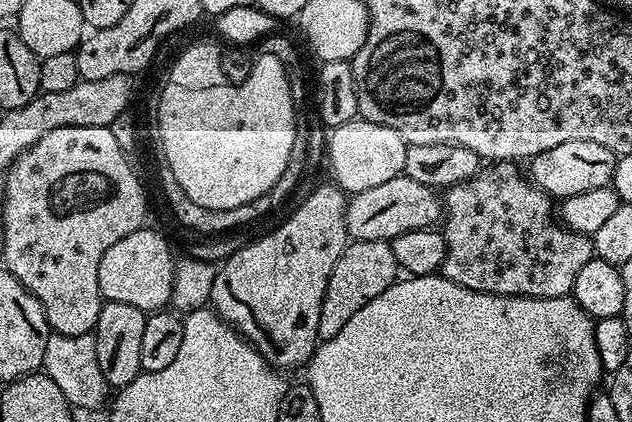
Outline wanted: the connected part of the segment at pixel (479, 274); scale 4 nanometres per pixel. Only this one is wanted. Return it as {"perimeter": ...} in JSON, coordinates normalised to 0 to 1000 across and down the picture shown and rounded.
{"perimeter":[[[809,382],[774,389],[753,417],[715,438],[701,460],[699,550],[706,571],[706,614],[696,647],[744,690],[796,704],[897,704],[908,680],[908,661],[915,661],[915,642],[937,618],[937,564],[888,528],[877,502],[875,469],[843,438],[831,412],[828,419],[823,396]]]}

